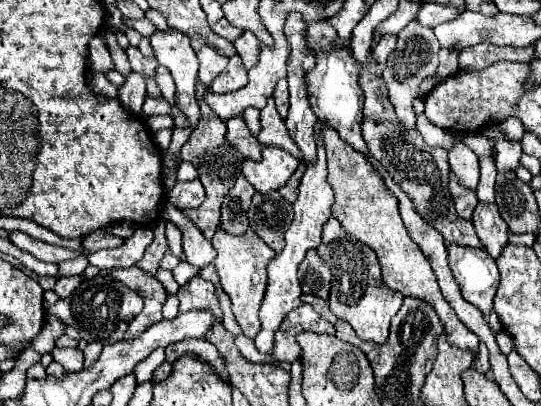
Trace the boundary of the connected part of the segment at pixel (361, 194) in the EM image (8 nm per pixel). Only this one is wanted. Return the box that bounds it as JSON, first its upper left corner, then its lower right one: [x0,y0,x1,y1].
[322,128,478,352]

